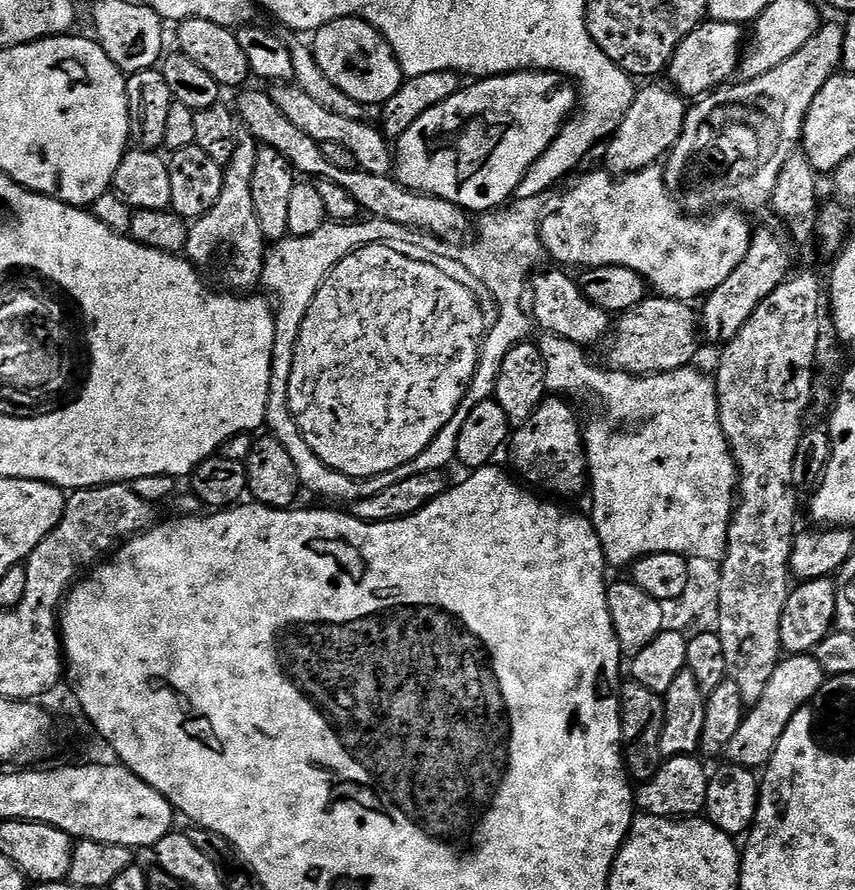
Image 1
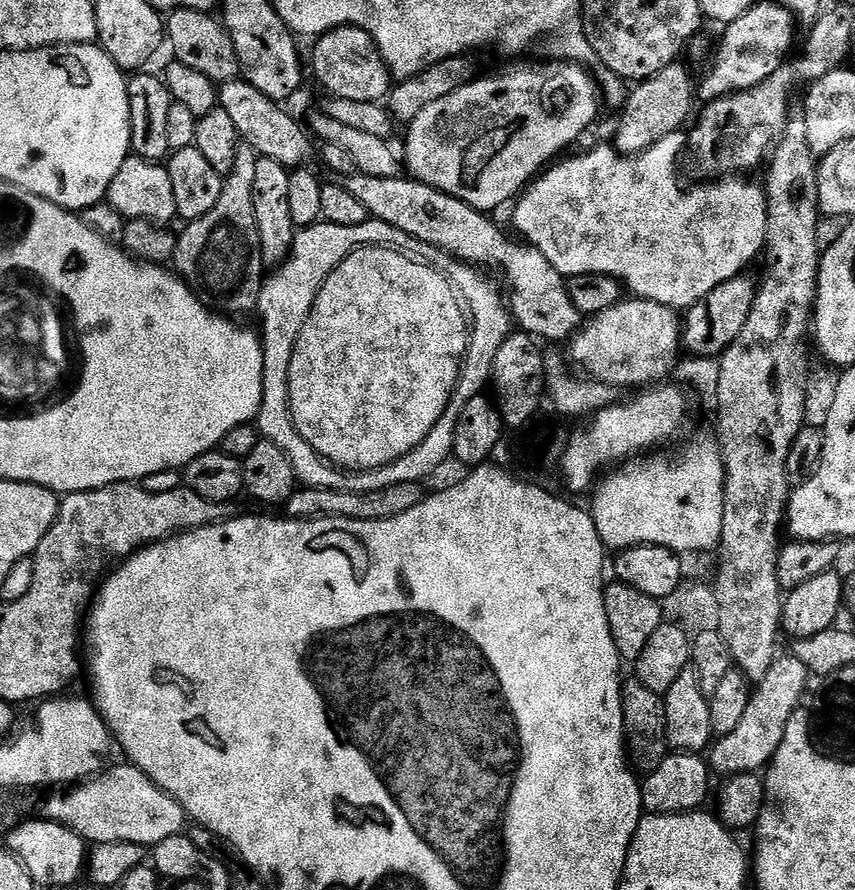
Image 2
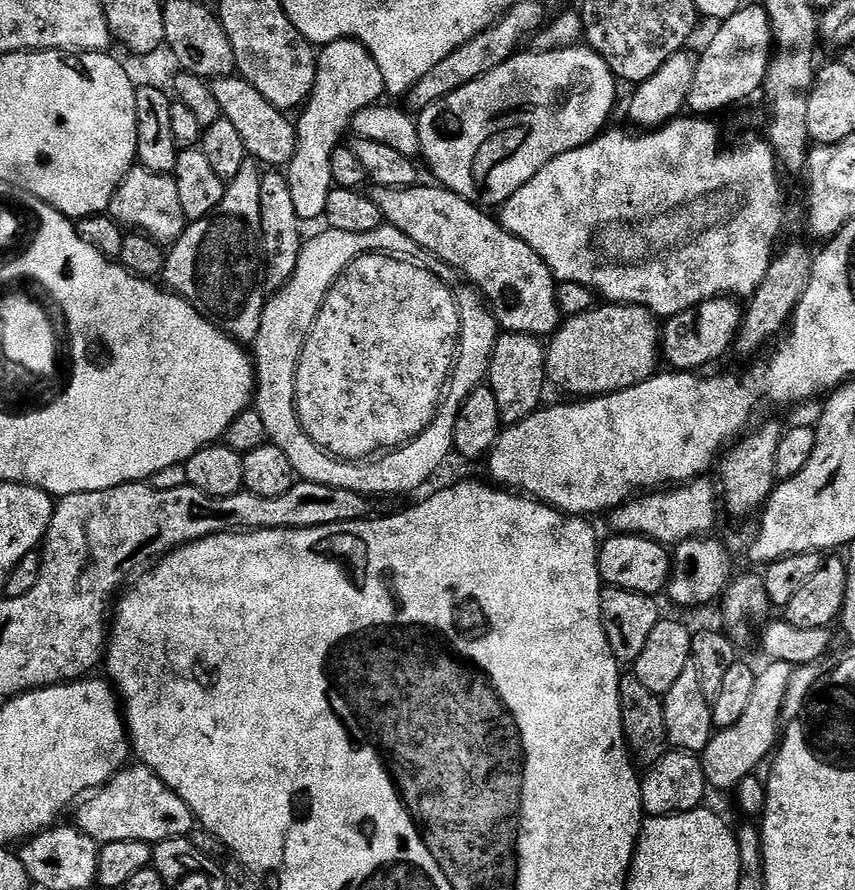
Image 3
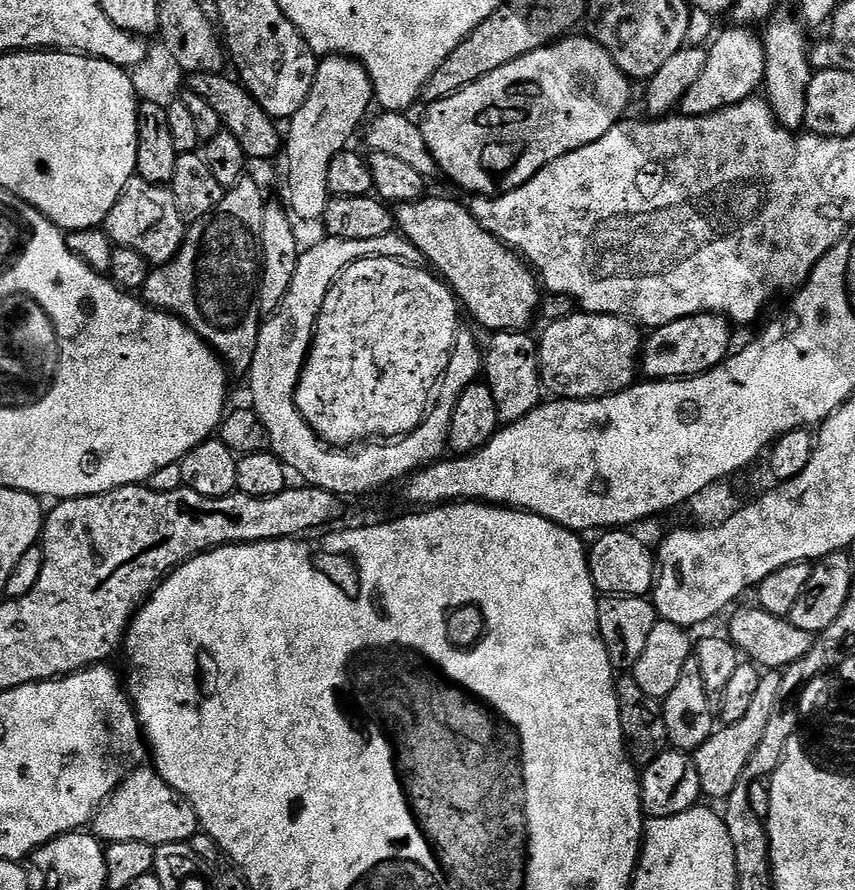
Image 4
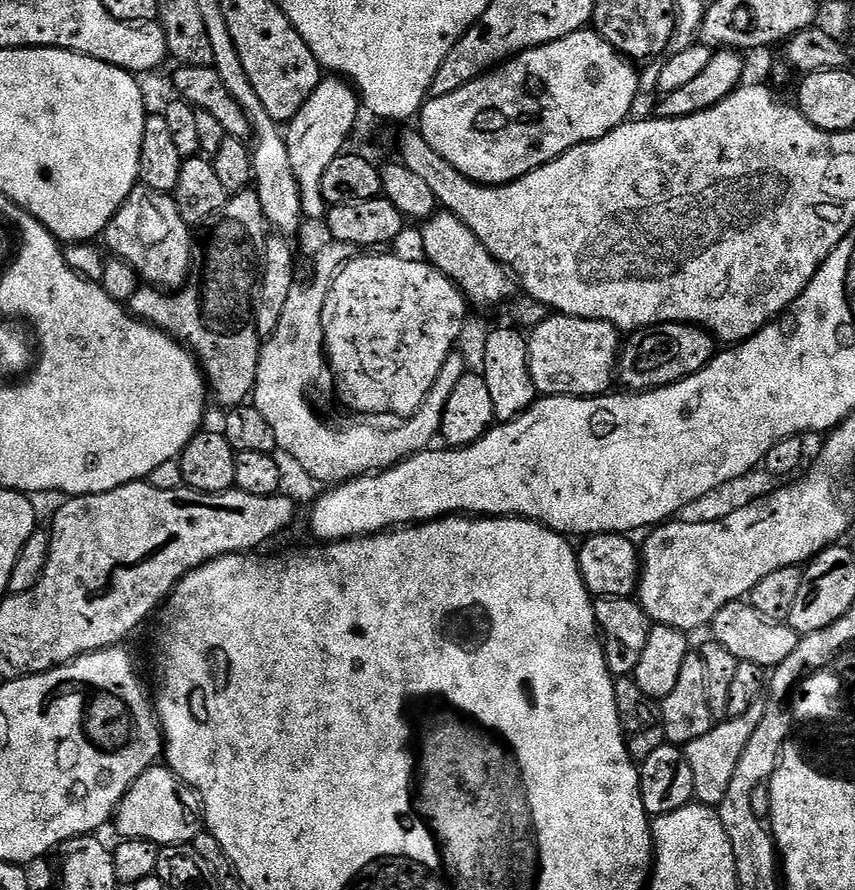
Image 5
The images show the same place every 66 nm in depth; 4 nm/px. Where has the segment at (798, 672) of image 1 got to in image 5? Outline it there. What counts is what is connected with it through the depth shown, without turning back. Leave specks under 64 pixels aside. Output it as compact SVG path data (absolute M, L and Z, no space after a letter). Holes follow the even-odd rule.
M756 703L746 710L746 714L713 723L712 728L702 738L694 738L694 742L683 745L686 762L690 762L690 770L694 773L694 797L699 803L718 806L722 798L726 798L726 790L730 786L730 778L734 778L734 770L742 759L742 752L754 738L754 730L758 730L758 722L762 722L765 705Z

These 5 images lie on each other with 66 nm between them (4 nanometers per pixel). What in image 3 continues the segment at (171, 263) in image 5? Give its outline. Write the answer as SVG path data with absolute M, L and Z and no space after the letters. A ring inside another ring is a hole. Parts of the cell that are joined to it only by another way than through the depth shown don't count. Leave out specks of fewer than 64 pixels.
M134 166L124 175L124 180L116 187L116 193L108 203L107 215L111 216L121 229L141 232L149 236L161 246L171 246L184 233L186 221L182 214L182 202L178 202L178 186L171 175L163 172L151 172L145 168Z

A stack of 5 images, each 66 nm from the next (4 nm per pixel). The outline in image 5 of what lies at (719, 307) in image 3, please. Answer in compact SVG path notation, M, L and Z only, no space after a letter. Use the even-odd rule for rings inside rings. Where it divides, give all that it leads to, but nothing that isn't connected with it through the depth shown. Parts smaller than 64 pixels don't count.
M657 324L651 328L633 331L632 336L623 341L622 351L618 356L618 380L625 384L625 389L633 393L648 392L651 388L665 388L683 380L685 376L693 376L708 365L718 351L718 341L711 332L694 324Z

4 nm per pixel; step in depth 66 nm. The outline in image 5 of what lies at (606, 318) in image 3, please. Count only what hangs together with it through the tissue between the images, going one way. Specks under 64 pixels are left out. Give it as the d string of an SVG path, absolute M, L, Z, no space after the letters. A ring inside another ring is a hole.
M552 314L531 329L528 361L537 393L546 396L602 396L618 372L621 333L608 320Z

